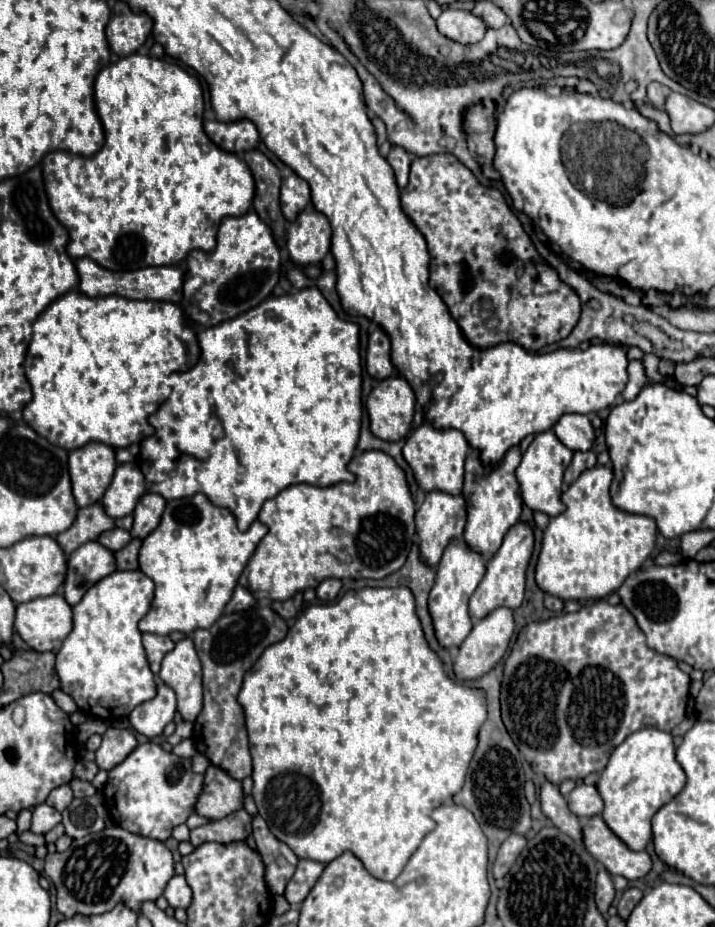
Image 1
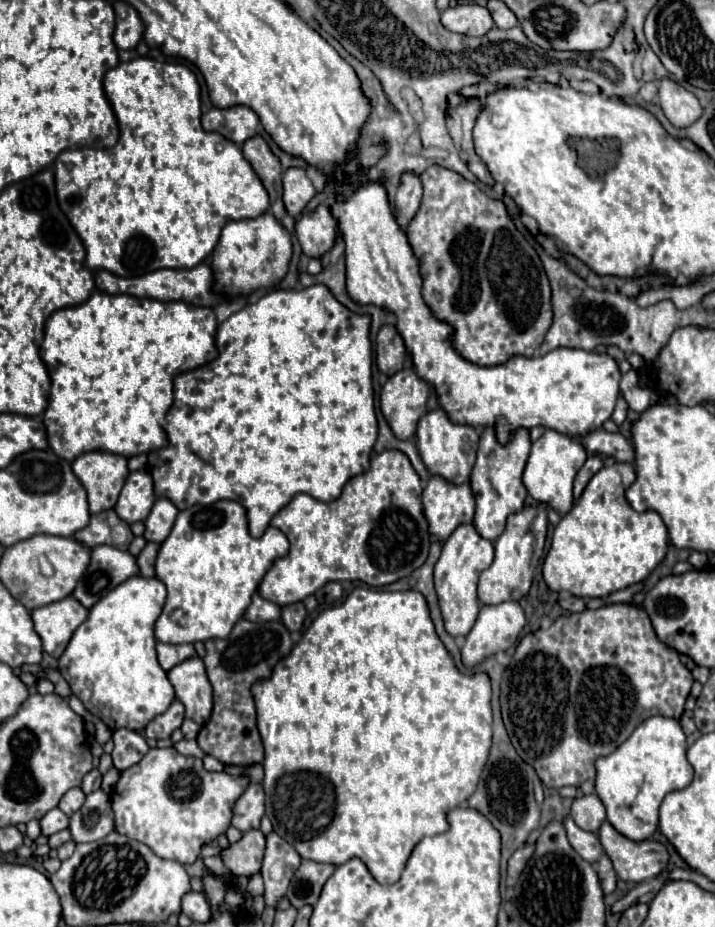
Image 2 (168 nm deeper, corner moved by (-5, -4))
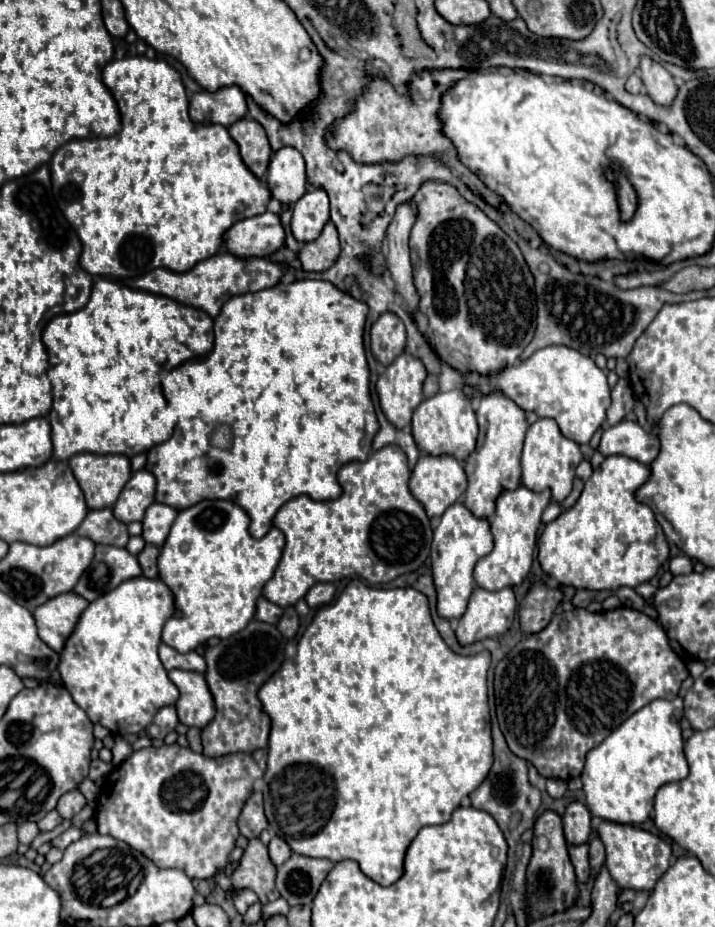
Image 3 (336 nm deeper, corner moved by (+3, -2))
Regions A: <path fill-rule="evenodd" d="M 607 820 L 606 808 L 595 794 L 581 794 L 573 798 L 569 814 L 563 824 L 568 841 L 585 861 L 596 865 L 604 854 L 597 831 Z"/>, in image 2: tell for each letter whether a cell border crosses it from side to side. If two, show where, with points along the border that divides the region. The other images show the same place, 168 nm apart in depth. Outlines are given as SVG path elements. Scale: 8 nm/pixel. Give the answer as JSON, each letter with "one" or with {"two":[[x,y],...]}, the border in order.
{"A":{"two":[[568,815],[581,828],[596,833]]}}

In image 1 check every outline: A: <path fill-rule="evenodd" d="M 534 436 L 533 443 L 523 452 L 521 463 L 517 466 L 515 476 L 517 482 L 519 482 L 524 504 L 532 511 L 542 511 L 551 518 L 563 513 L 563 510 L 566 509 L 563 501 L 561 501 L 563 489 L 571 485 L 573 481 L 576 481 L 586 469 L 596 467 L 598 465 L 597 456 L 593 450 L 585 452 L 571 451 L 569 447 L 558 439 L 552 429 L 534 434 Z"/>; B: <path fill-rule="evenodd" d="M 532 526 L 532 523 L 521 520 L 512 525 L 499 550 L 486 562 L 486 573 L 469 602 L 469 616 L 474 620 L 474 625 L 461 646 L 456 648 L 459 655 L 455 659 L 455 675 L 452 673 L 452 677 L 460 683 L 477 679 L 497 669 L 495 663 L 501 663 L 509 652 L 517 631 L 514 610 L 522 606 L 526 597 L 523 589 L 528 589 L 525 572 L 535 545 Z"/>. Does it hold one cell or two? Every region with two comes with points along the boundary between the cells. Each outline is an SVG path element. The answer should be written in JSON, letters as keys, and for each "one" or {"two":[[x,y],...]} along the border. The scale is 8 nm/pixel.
{"A":{"two":[[573,452],[571,460],[563,473],[563,484],[565,486]]},"B":{"two":[[513,610],[505,605],[497,605],[474,621]]}}

